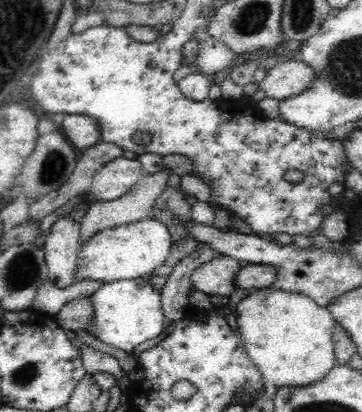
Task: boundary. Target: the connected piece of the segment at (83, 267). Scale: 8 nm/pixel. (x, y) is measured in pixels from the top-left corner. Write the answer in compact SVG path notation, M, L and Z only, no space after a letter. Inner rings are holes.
M152 218L103 229L80 244L74 280L110 283L116 280L148 278L155 268L164 264L171 246L171 237L166 226Z

